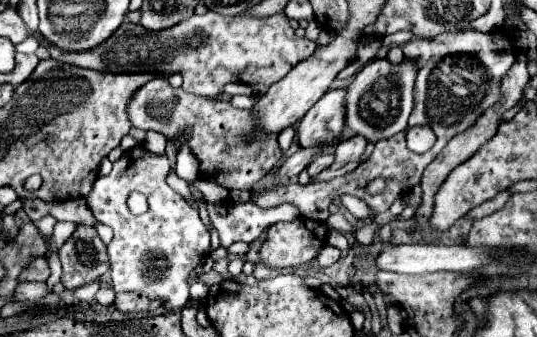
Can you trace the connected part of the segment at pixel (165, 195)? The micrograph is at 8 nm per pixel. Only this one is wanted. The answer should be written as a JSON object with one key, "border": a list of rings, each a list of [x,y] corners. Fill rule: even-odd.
{"border":[[[137,145],[113,163],[113,171],[109,175],[97,177],[93,191],[85,199],[95,219],[109,225],[115,233],[113,241],[107,245],[113,289],[161,297],[165,299],[163,305],[169,311],[177,311],[191,301],[187,279],[191,277],[191,271],[209,255],[210,233],[198,211],[189,207],[189,203],[167,185],[165,167],[165,155],[149,153],[145,147]],[[133,191],[139,191],[149,199],[147,213],[133,215],[129,211],[127,197]]]}

